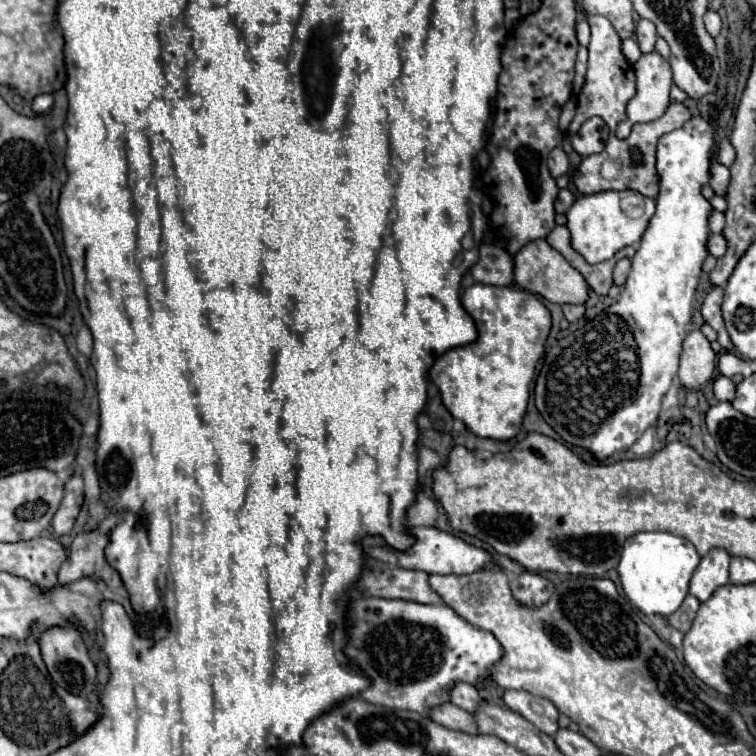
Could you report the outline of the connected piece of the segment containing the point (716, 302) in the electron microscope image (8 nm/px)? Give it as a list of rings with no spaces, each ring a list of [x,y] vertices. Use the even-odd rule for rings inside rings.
[[[713,287],[709,291],[709,295],[705,297],[703,301],[703,307],[701,307],[701,313],[703,313],[703,319],[705,323],[709,323],[717,333],[719,333],[719,343],[725,351],[731,351],[733,349],[733,343],[729,339],[729,333],[725,329],[725,323],[723,323],[723,317],[721,317],[721,301],[723,301],[723,287]]]

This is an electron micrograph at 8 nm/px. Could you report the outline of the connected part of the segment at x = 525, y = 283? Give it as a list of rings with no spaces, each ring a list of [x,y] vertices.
[[[537,239],[537,243],[527,243],[515,257],[515,283],[535,295],[541,295],[543,299],[551,301],[551,303],[571,303],[571,305],[583,305],[589,297],[589,287],[583,279],[583,275],[573,269],[565,257],[555,251],[553,247],[549,247],[549,243],[545,239]]]

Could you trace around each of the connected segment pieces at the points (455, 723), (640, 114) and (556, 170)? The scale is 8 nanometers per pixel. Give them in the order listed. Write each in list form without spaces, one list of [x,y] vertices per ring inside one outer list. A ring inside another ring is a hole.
[[[445,703],[445,707],[437,707],[437,711],[433,711],[431,719],[447,729],[453,729],[453,731],[463,731],[463,733],[471,733],[471,735],[479,733],[473,715],[459,709],[453,703]]]
[[[657,51],[641,55],[633,65],[637,75],[637,95],[627,105],[631,123],[645,123],[659,119],[669,107],[669,89],[673,85],[669,61]]]
[[[555,147],[549,155],[549,171],[553,177],[561,177],[569,171],[569,157],[561,147]]]

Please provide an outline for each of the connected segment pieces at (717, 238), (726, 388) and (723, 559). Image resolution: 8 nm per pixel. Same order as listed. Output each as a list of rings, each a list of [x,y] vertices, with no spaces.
[[[711,235],[709,237],[709,243],[707,243],[707,249],[711,255],[715,257],[723,257],[725,251],[727,251],[727,241],[723,235]]]
[[[717,377],[715,379],[715,397],[719,401],[731,401],[735,395],[735,383],[729,377]]]
[[[723,549],[709,551],[697,571],[693,573],[689,593],[697,597],[699,601],[707,601],[717,587],[723,587],[729,583],[729,553]]]

